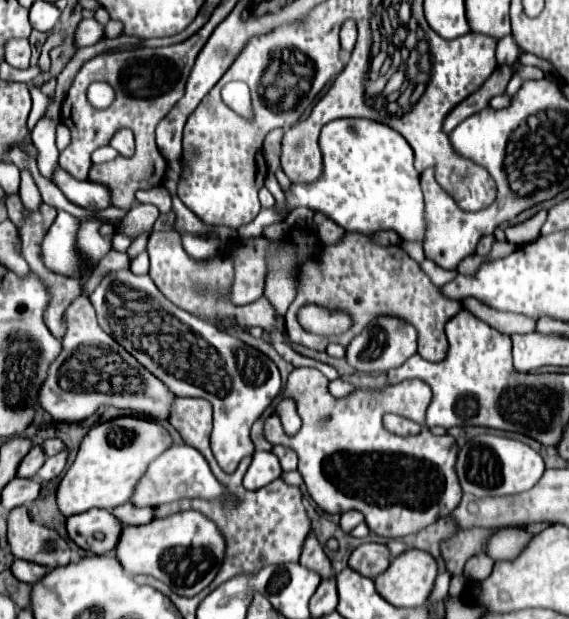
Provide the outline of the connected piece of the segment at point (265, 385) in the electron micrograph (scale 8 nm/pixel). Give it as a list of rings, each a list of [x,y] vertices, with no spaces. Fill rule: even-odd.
[[[130,269],[110,271],[98,283],[90,301],[96,309],[100,327],[176,397],[202,397],[212,403],[212,453],[226,473],[234,473],[242,457],[254,453],[254,445],[250,441],[252,423],[282,389],[276,363],[258,349],[244,345],[228,331],[210,327],[202,323],[202,319],[194,319],[192,315],[186,315],[186,311],[174,307],[174,303],[170,303],[158,287],[154,287],[154,281],[148,275],[134,275]],[[188,329],[210,347],[188,345]]]

